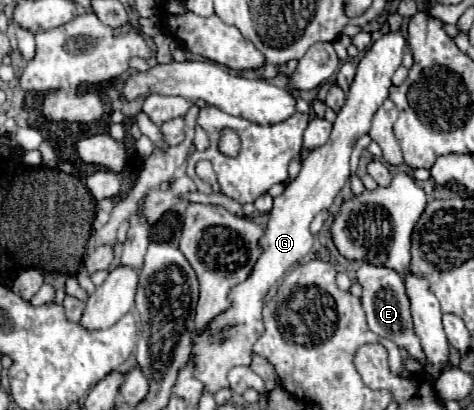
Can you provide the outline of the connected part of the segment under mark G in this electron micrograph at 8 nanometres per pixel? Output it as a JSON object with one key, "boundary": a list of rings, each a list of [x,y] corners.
{"boundary":[[[392,31],[376,39],[366,51],[364,57],[358,63],[356,77],[352,81],[350,93],[346,95],[344,107],[338,111],[332,135],[320,151],[312,151],[304,159],[304,167],[300,175],[286,185],[284,193],[274,199],[274,207],[268,213],[268,225],[260,239],[262,255],[258,257],[252,273],[246,277],[246,281],[234,285],[228,293],[230,307],[214,317],[212,321],[224,321],[222,327],[218,325],[206,325],[200,333],[194,335],[192,341],[192,355],[190,363],[194,365],[194,377],[204,383],[204,391],[216,393],[222,387],[228,387],[228,371],[236,365],[250,365],[252,345],[258,337],[264,335],[264,321],[262,321],[262,309],[266,303],[266,297],[272,287],[278,285],[278,281],[302,259],[310,253],[314,245],[314,237],[308,231],[310,221],[316,213],[328,209],[338,195],[338,191],[344,187],[344,183],[350,179],[350,153],[356,141],[370,131],[370,121],[380,103],[388,97],[388,89],[392,85],[394,71],[402,65],[404,51],[408,49],[408,41],[402,31]]]}

